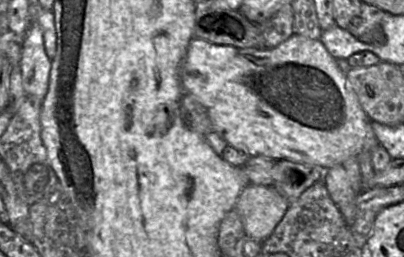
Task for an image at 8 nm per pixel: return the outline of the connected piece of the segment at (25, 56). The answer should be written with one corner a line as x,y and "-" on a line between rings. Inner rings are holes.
37,23
28,28
22,41
20,62
26,95
43,100
48,90
51,62
44,49
43,32

